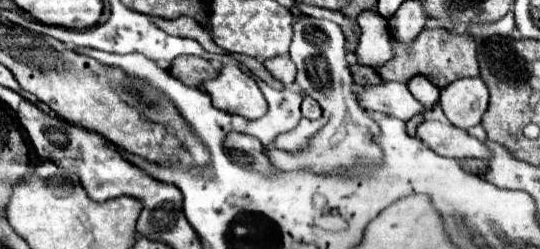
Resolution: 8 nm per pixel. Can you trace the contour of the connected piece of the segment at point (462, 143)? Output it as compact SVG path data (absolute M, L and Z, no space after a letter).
M425 121L417 129L417 137L437 155L453 159L491 159L491 149L467 131L441 121Z

